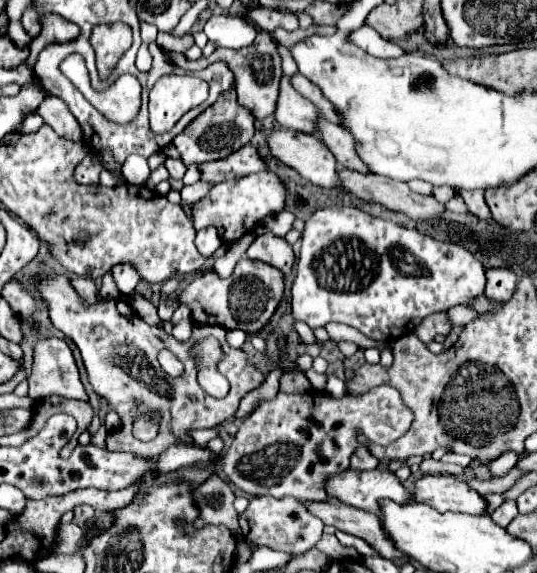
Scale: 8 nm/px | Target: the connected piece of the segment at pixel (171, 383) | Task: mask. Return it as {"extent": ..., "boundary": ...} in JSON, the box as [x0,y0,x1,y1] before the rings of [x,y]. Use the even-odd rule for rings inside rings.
{"extent":[35,268,263,456],"boundary":[[[45,268],[39,272],[35,288],[39,292],[39,298],[47,304],[49,318],[57,330],[61,330],[65,336],[69,336],[75,346],[79,348],[89,382],[93,390],[107,398],[117,414],[121,416],[121,430],[111,432],[107,438],[107,450],[125,450],[141,456],[157,456],[163,452],[163,448],[185,442],[191,444],[191,438],[187,436],[187,430],[191,428],[213,428],[225,422],[227,418],[233,418],[241,398],[255,390],[263,380],[263,372],[257,370],[247,362],[247,356],[241,350],[231,348],[225,342],[225,328],[223,326],[193,326],[193,336],[185,342],[179,342],[171,334],[165,334],[159,326],[149,326],[145,324],[139,316],[133,316],[133,320],[125,318],[123,312],[119,310],[117,300],[101,300],[91,308],[83,308],[75,288],[69,282],[67,274],[61,274],[57,270]],[[205,336],[213,336],[221,342],[223,358],[217,362],[217,370],[229,380],[231,390],[225,398],[213,398],[203,392],[203,388],[197,384],[197,374],[195,374],[195,364],[189,360],[189,346]],[[167,348],[171,350],[185,366],[183,376],[173,378],[165,374],[157,362],[159,352]],[[139,414],[161,414],[159,420],[159,432],[157,438],[151,442],[139,442],[131,436],[131,426]]]}

